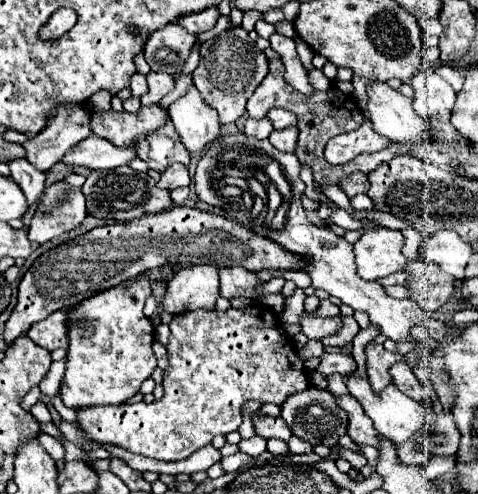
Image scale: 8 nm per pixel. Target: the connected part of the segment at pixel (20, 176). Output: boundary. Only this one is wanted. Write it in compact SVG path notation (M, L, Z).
M13 160L9 162L11 168L11 178L19 184L19 188L23 190L27 204L35 204L37 198L41 196L43 188L45 188L45 174L39 172L37 168L33 168L27 160Z

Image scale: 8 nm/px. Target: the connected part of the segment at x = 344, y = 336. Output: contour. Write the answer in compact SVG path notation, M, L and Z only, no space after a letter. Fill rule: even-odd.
M341 316L341 320L343 320L341 330L339 330L337 334L327 336L321 340L325 346L341 348L341 346L345 346L347 342L351 342L351 340L357 336L357 332L361 330L359 324L357 324L357 320L355 320L353 316Z

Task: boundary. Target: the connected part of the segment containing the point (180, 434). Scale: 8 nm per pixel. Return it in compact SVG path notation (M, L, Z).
M251 304L247 308L229 308L225 312L217 312L217 310L193 310L193 312L183 312L183 314L177 314L171 322L169 322L169 328L171 328L171 338L169 338L169 344L167 344L167 352L169 352L169 368L165 370L165 396L159 400L159 402L151 402L151 404L145 404L145 402L139 402L139 404L121 404L121 406L99 406L99 408L85 408L81 412L77 412L77 420L79 420L79 428L87 434L89 440L93 442L99 442L99 444L117 444L117 446L123 446L135 454L143 454L147 458L155 458L155 460L165 460L165 462L175 462L175 460L183 460L187 456L191 456L195 450L207 446L217 434L229 434L233 430L239 428L239 424L243 422L243 404L245 402L261 402L261 404L285 404L285 400L291 396L291 394L297 394L297 392L303 392L305 388L309 388L309 376L307 376L307 370L303 366L303 360L299 358L297 350L293 350L293 344L289 342L287 336L283 336L279 332L279 320L275 318L273 312L269 312L269 308L261 306L261 304Z

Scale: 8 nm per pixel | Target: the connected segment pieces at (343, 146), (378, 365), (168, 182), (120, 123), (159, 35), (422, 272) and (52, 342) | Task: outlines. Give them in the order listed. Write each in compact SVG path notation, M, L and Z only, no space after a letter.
M365 120L361 124L361 128L349 132L349 134L331 138L325 146L325 160L329 164L339 166L339 164L351 162L355 156L359 156L363 152L385 150L389 144L391 144L391 140L385 136L377 136L377 132L373 132L373 124L369 124L369 120Z
M367 344L365 354L367 354L369 384L371 384L373 392L381 392L383 388L387 388L391 384L389 368L393 364L405 360L405 356L401 356L399 352L389 352L389 350L385 350L383 346L377 346L377 344Z
M171 164L163 174L161 180L157 182L161 188L173 190L179 186L189 186L189 168L185 164Z
M159 104L143 106L139 114L129 114L129 112L103 112L103 114L93 114L91 116L91 128L93 134L113 142L119 148L129 148L135 144L137 136L155 132L169 120L169 112L163 110Z
M167 24L161 30L155 30L149 36L149 42L145 44L145 60L151 66L153 72L167 72L167 74L177 74L185 66L185 60L191 54L193 44L197 38L179 24Z
M409 262L405 272L411 274L409 288L419 306L431 314L441 308L455 290L455 276L449 276L433 262Z
M65 308L53 312L45 320L37 322L29 330L29 338L39 344L41 348L47 348L49 352L57 348L69 348L69 328L65 328Z

